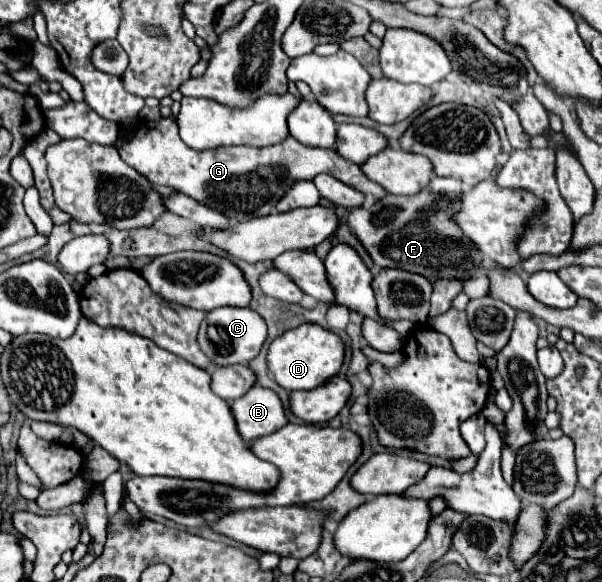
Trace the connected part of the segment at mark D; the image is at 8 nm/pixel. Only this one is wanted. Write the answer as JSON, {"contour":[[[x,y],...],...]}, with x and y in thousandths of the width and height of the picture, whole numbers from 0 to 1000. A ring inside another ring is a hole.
{"contour":[[[513,553],[457,581],[444,605],[444,625],[447,625],[447,636],[457,643],[460,660],[467,660],[473,670],[483,670],[483,674],[520,670],[566,636],[570,612],[573,612],[570,584],[550,567],[540,567],[537,560]]]}

